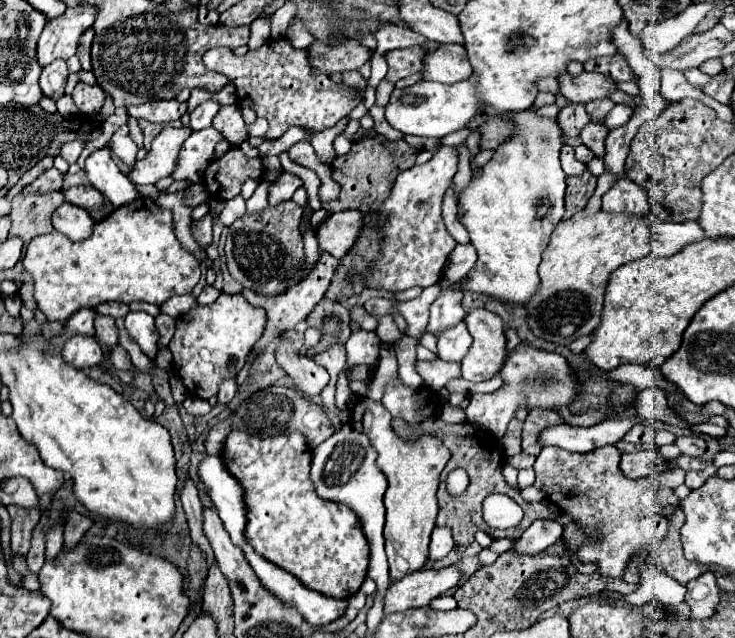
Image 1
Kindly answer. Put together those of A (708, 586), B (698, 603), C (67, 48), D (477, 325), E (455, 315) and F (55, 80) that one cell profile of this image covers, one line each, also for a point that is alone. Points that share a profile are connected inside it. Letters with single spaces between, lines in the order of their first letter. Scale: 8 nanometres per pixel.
A B
C
D
E
F

